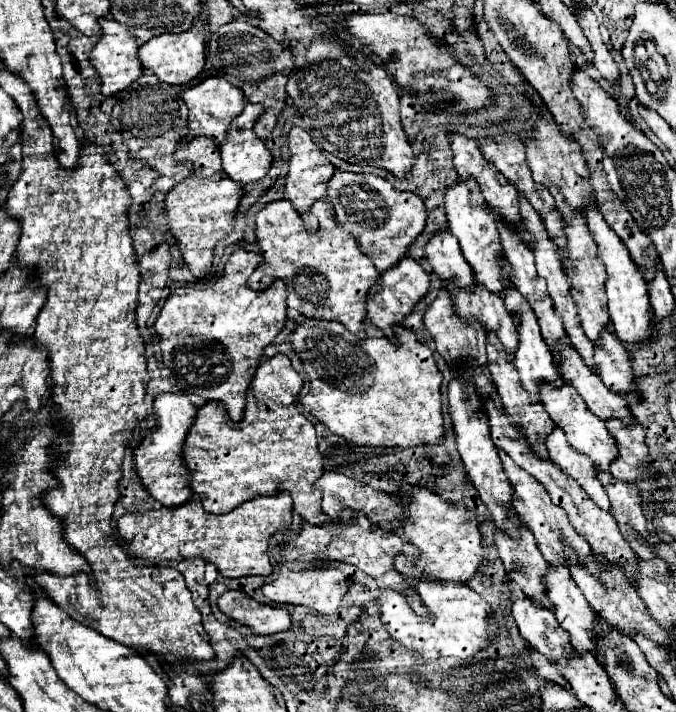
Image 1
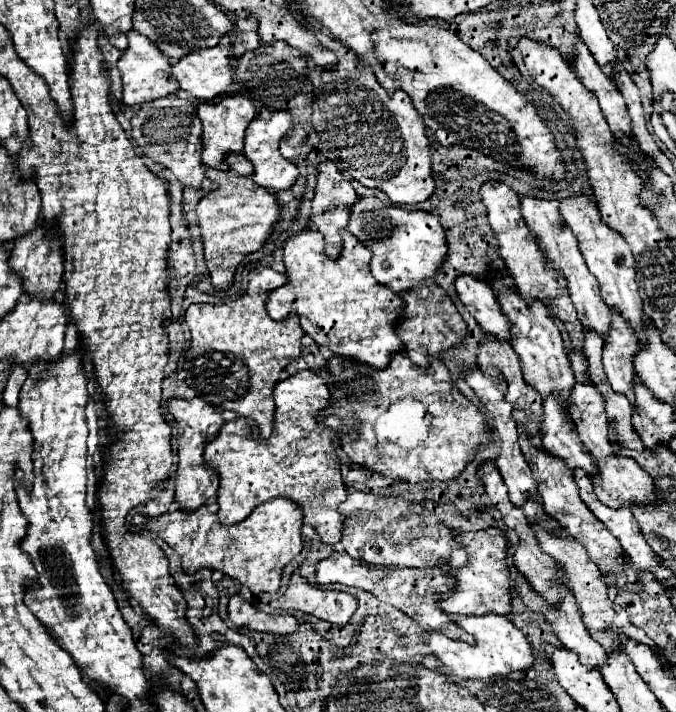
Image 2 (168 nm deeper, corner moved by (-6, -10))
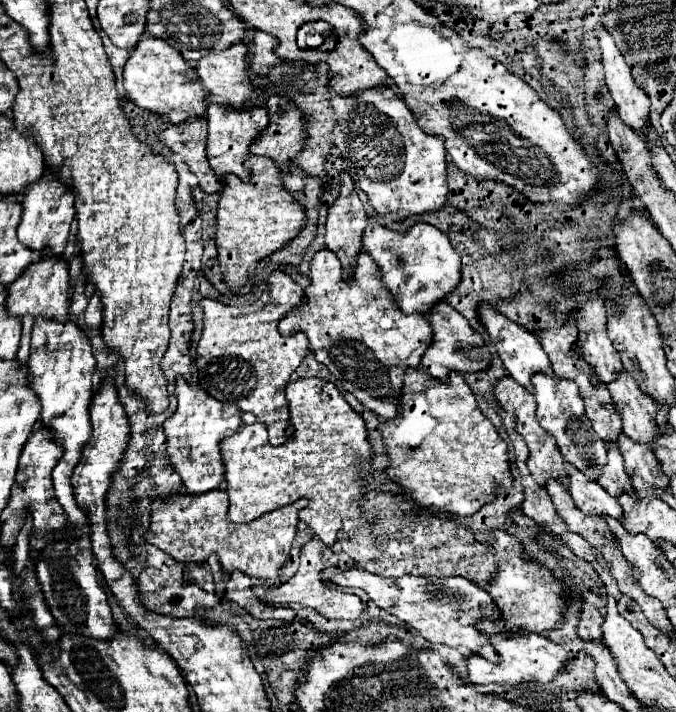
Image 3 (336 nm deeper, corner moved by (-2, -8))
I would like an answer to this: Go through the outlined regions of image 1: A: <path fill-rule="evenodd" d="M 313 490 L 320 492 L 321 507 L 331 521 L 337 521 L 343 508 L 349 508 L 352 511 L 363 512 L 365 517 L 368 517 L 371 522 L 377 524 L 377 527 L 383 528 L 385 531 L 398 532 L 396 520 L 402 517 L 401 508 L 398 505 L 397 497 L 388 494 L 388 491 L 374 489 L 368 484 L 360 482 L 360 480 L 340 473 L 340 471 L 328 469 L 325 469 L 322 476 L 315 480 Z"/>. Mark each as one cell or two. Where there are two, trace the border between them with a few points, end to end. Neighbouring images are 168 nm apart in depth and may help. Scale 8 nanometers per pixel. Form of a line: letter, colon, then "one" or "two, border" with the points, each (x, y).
A: one

